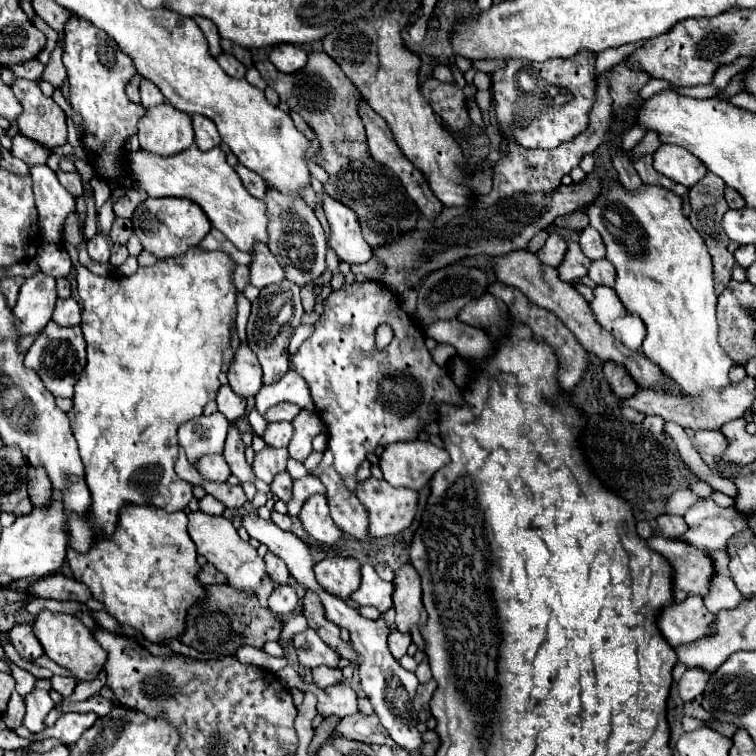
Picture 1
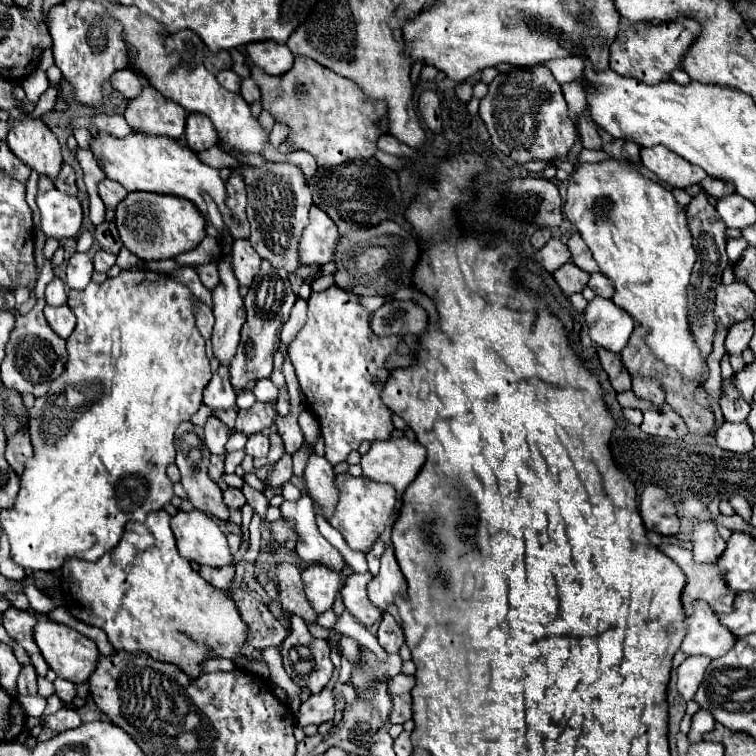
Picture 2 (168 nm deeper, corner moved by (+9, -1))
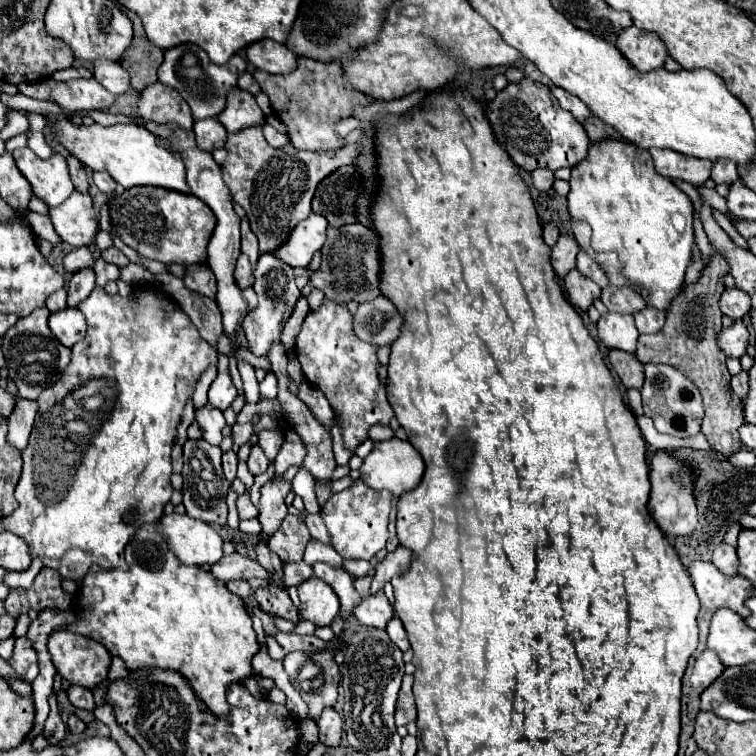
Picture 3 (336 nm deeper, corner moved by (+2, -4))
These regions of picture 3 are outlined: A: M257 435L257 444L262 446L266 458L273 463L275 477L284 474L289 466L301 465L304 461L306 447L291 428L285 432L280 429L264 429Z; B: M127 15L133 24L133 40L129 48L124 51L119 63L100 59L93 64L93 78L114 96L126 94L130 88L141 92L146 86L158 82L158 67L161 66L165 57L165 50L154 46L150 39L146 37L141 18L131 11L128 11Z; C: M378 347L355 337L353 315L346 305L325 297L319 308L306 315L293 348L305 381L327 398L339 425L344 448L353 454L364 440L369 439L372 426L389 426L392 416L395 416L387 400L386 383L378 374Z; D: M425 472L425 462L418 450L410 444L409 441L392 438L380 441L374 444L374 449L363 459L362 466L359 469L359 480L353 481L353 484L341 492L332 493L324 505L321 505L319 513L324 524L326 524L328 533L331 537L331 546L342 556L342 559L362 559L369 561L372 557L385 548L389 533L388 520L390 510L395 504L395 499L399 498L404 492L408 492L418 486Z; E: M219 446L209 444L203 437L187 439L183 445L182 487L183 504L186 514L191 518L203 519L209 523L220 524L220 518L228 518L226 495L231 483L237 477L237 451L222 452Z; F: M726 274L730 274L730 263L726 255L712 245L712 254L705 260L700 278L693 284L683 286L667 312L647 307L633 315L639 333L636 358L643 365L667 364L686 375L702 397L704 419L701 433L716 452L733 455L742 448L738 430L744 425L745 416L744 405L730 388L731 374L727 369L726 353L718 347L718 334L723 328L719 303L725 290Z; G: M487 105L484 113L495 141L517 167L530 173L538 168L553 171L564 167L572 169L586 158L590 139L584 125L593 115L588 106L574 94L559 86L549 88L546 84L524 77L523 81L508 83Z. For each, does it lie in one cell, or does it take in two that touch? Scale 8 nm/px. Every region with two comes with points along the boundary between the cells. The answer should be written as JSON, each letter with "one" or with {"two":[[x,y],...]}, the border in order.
{"A":{"two":[[284,432],[283,442],[273,462]]},"B":{"two":[[118,63],[129,75],[131,87]]},"C":"one","D":{"two":[[359,480],[361,479],[375,489],[386,489],[395,498]]},"E":{"two":[[223,452],[220,458],[220,465],[223,476],[230,483]]},"F":{"two":[[667,312],[663,326],[659,330],[639,334]]},"G":{"two":[[551,88],[551,94],[556,101],[583,125]]}}

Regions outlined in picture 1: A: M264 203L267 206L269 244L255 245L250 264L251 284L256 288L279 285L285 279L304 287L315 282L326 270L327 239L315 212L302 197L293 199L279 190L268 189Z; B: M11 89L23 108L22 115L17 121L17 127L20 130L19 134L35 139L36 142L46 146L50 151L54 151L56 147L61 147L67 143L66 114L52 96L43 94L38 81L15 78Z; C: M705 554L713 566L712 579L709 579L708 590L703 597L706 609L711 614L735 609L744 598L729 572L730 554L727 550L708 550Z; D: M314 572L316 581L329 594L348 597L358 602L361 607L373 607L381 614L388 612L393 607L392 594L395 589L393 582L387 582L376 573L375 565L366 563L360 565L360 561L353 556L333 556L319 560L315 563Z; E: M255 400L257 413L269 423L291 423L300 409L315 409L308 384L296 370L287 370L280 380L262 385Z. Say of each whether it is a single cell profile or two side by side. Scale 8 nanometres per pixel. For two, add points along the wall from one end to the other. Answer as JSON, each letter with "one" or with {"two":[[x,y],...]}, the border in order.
{"A":{"two":[[267,245],[283,267],[286,278]]},"B":"one","C":"one","D":{"two":[[361,565],[359,585],[348,596]]},"E":{"two":[[300,408],[292,401],[281,401],[273,406],[266,413],[265,417]]}}

